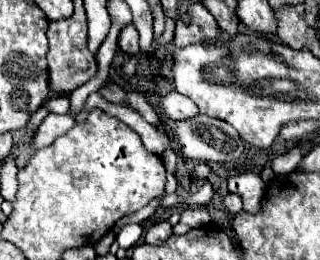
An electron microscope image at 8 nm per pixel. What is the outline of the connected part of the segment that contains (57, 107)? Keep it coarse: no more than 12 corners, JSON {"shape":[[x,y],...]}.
{"shape":[[49,98],[43,108],[51,114],[65,114],[69,98]]}

